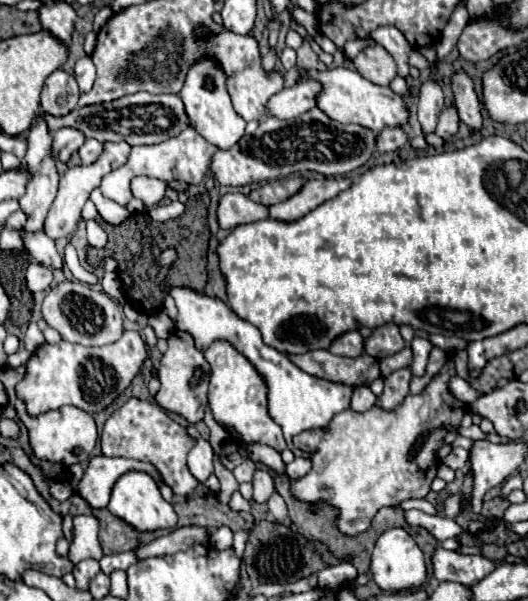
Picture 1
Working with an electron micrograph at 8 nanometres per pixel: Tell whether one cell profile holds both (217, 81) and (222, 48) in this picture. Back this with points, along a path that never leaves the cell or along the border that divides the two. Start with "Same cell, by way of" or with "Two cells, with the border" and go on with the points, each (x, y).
Two cells, with the border (207, 53), (216, 58), (222, 69), (224, 69), (225, 74), (228, 76), (227, 88), (233, 108), (235, 108), (235, 112), (243, 120), (247, 121)

